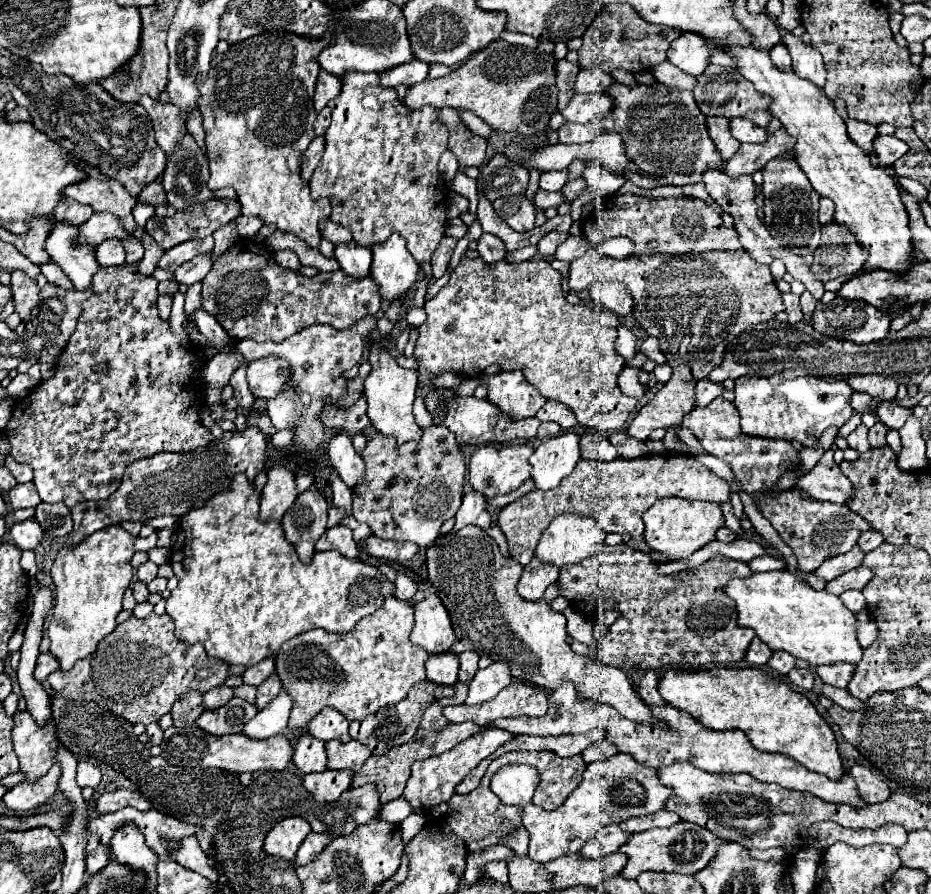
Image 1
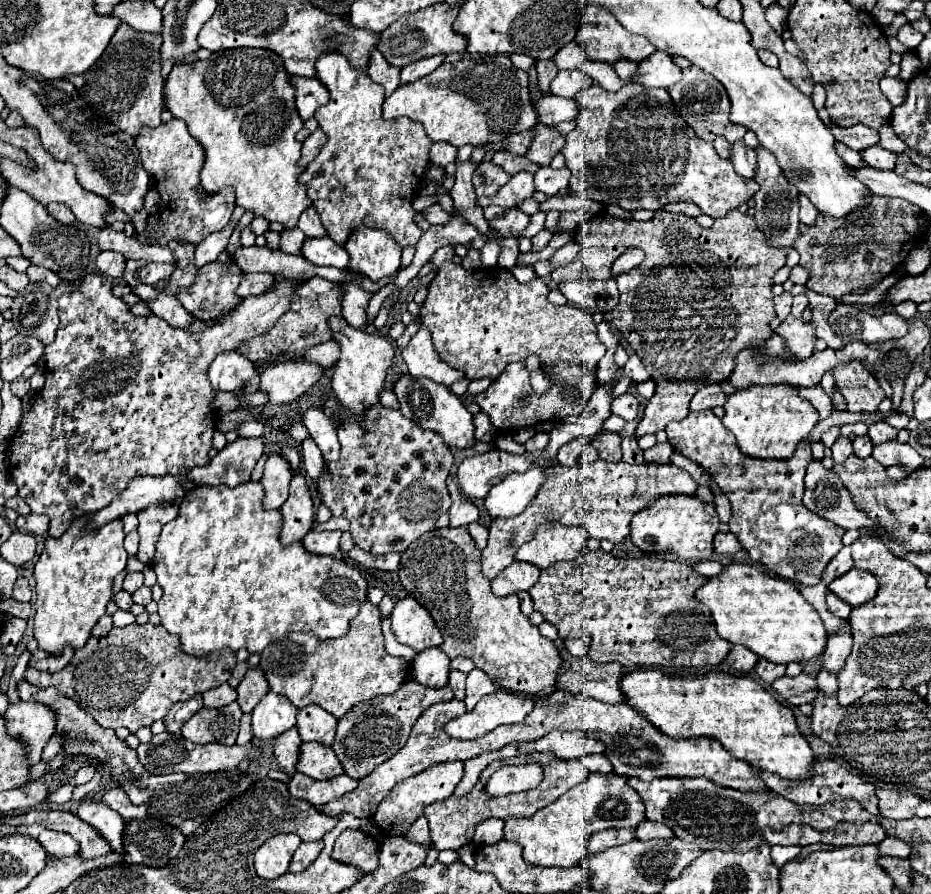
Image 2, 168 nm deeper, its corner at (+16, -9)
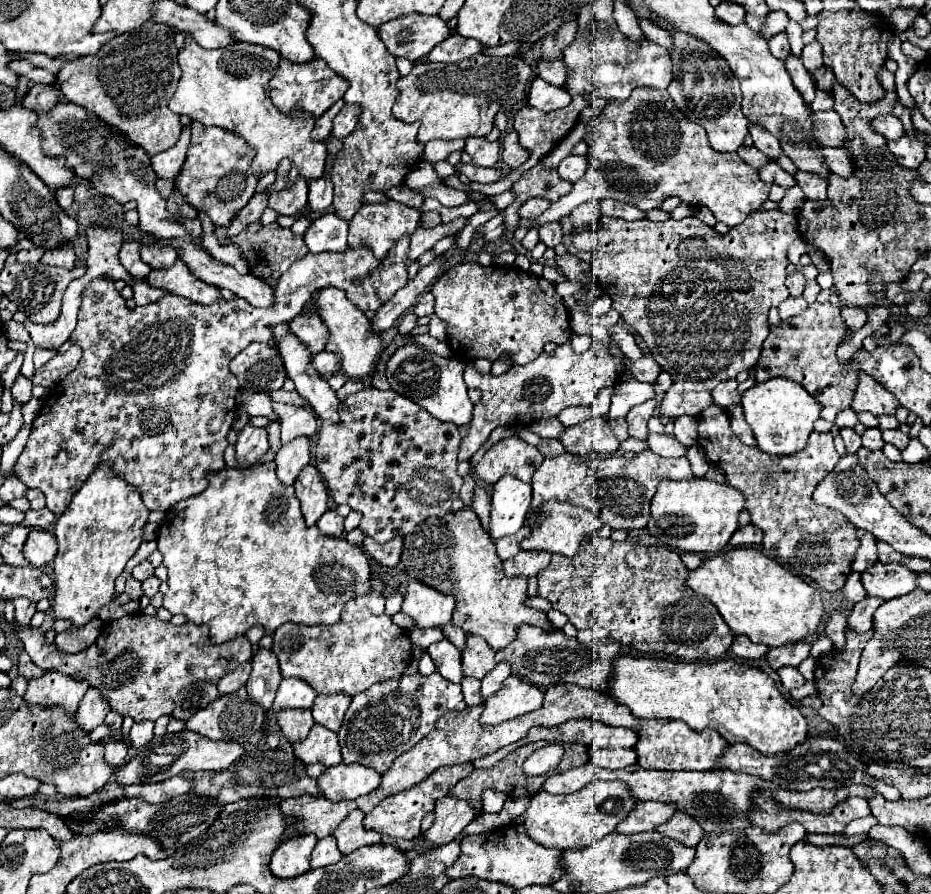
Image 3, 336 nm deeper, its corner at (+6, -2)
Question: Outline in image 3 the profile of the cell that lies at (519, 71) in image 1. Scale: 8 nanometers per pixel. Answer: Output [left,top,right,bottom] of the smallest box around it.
[392,54,534,142]

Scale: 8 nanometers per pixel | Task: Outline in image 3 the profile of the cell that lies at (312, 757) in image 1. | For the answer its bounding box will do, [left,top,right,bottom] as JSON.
[276,710,314,742]

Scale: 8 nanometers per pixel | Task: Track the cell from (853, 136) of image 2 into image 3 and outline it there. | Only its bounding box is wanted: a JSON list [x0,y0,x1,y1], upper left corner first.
[872,114,906,140]

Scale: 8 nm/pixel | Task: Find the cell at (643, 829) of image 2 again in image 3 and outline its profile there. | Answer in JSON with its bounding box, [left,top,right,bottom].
[656,812,706,848]

